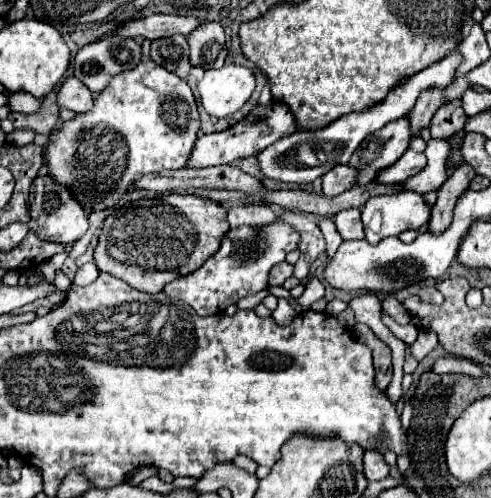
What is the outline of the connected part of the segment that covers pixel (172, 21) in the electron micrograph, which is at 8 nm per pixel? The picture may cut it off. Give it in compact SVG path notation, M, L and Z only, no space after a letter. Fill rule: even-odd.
M155 14L155 16L147 16L147 18L141 18L141 20L131 20L131 22L123 24L117 30L117 34L123 36L123 38L143 36L147 40L167 38L167 36L173 36L173 34L189 36L189 32L193 32L201 22L203 22L203 18L199 18L199 16Z

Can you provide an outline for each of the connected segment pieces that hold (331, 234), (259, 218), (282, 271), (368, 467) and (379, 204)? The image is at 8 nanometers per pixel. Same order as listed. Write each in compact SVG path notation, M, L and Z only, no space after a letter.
M321 220L321 222L319 222L319 228L321 228L321 232L323 232L323 236L325 236L325 242L327 242L327 256L333 258L333 254L335 254L337 248L341 246L343 238L339 236L339 232L337 232L337 228L335 228L335 224L333 224L331 220Z
M245 204L245 206L233 206L229 208L229 224L231 228L237 228L241 224L247 226L265 226L275 222L275 212L269 204Z
M281 262L281 264L277 264L277 266L271 270L271 274L269 274L269 284L273 284L273 286L283 286L283 282L285 282L289 276L293 276L293 266L291 266L289 262Z
M365 450L365 476L369 482L375 480L383 480L385 476L389 476L389 464L385 462L383 454L379 454L377 450Z
M419 192L373 196L361 210L365 240L379 244L383 238L399 236L403 230L417 230L429 224L431 204Z

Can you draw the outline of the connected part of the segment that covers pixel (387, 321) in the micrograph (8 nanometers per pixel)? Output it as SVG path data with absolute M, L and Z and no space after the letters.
M382 311L381 318L383 323L392 331L392 333L402 340L406 345L411 345L418 336L418 329L412 325L404 325L404 327L401 327L399 324L397 324L389 315L385 314Z

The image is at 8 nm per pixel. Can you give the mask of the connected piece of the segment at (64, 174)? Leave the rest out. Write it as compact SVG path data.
M145 60L139 62L137 68L113 76L107 88L95 98L95 106L91 112L77 114L75 120L65 122L51 134L45 162L49 166L49 174L57 182L67 184L87 212L103 210L115 206L115 198L125 194L131 182L135 182L143 174L183 168L197 140L197 130L199 112L189 84L177 74L161 68L153 60Z

